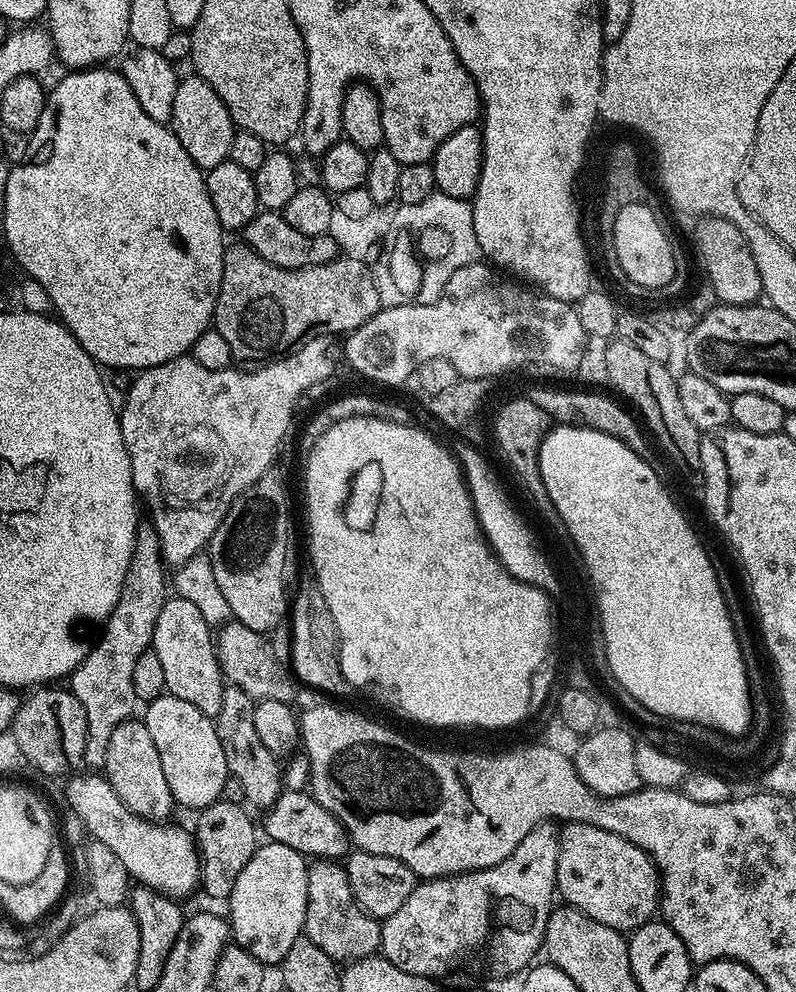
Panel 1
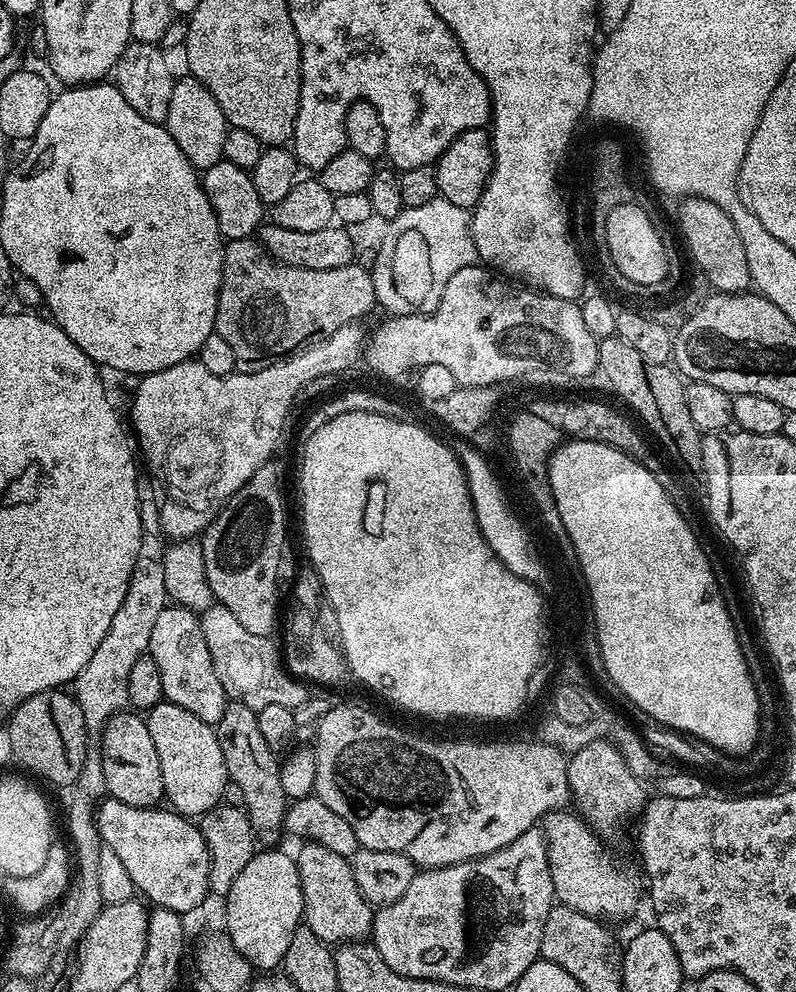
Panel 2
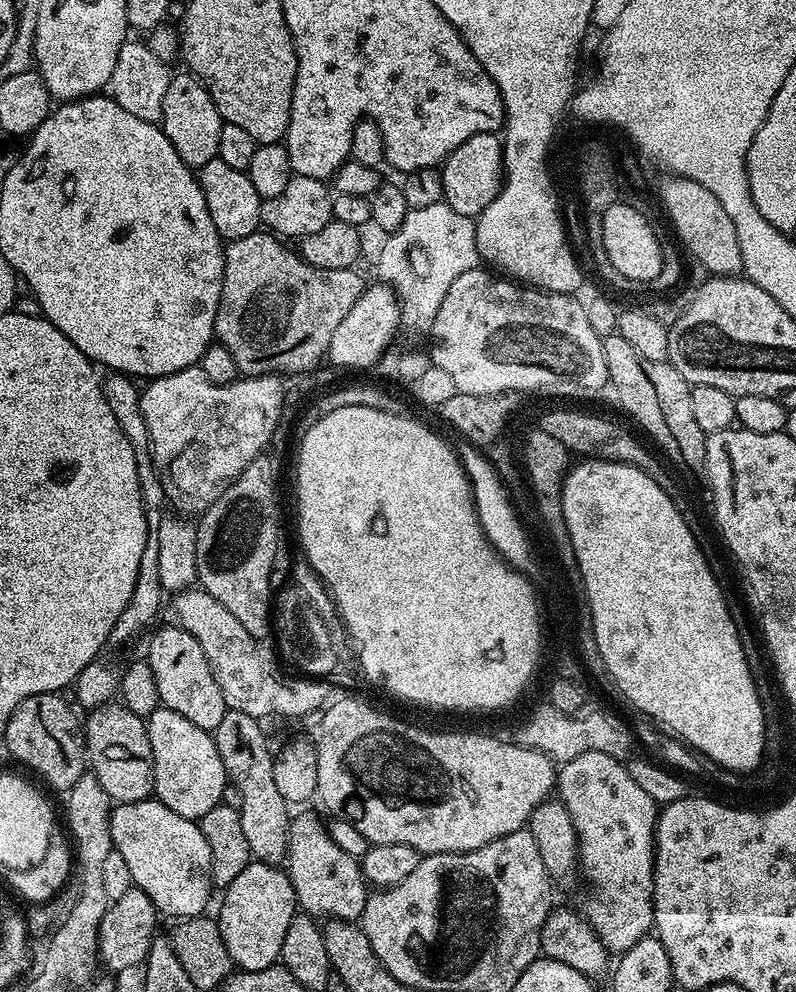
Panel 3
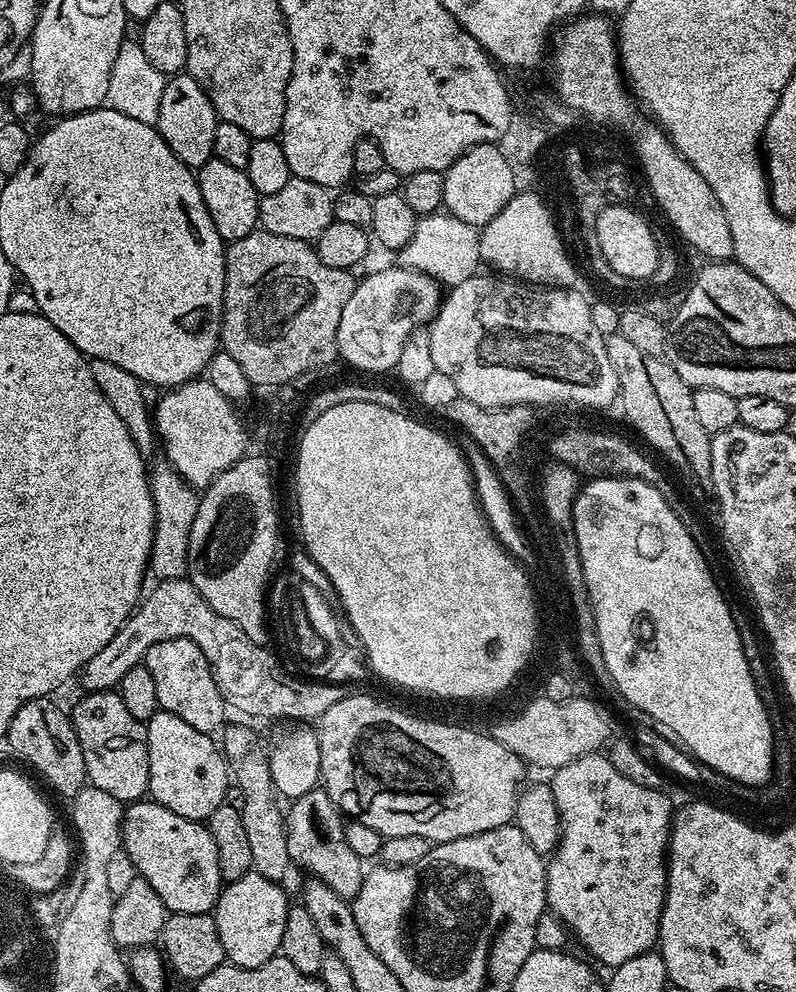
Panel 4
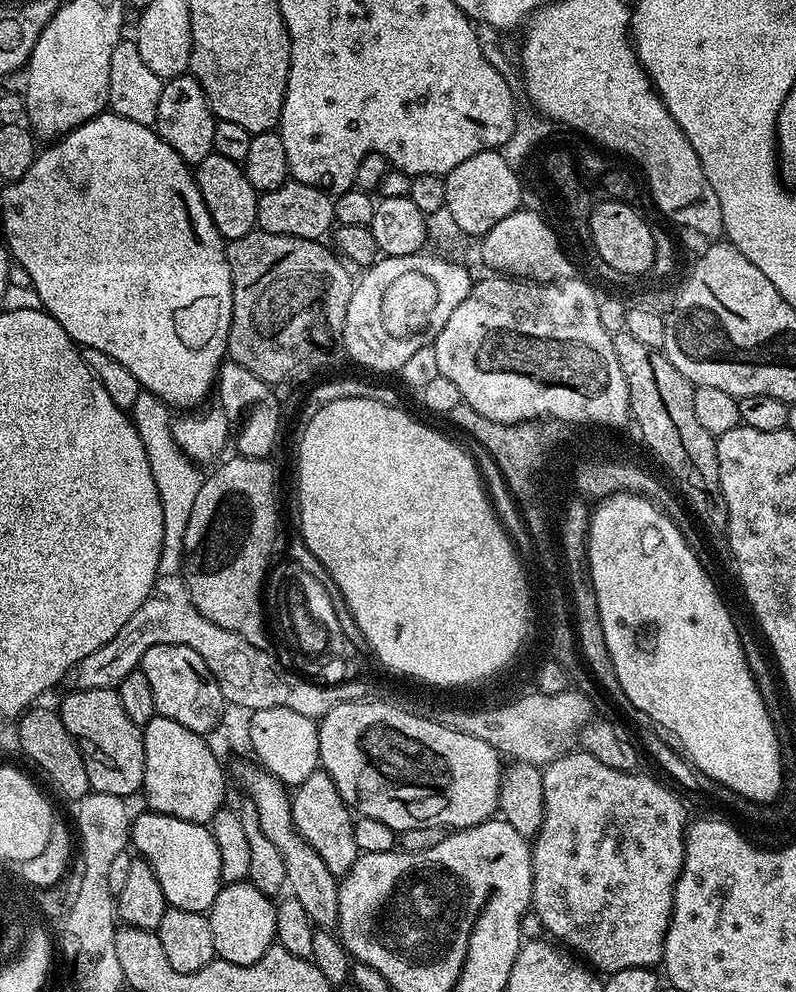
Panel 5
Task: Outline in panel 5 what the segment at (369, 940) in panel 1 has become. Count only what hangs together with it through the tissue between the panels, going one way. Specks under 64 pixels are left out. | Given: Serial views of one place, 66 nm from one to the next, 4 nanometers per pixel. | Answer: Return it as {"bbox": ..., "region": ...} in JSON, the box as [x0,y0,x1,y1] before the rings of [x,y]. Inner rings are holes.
{"bbox":[291,770,358,878],"region":[[[323,770],[310,774],[306,782],[295,785],[291,798],[292,825],[298,830],[298,834],[311,846],[314,854],[318,854],[322,862],[326,862],[326,870],[330,870],[337,878],[347,876],[358,855],[354,838],[356,826],[353,813],[338,794],[338,786],[334,786],[330,774]]]}

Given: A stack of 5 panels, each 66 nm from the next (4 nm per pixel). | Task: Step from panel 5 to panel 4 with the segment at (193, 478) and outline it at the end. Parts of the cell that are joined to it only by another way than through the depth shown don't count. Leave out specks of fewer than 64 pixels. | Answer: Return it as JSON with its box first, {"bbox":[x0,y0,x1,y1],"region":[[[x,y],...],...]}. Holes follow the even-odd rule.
{"bbox":[148,462,200,581],"region":[[[156,462],[150,468],[150,483],[152,485],[152,501],[154,502],[154,538],[152,539],[152,553],[148,559],[148,567],[151,575],[156,575],[157,581],[178,580],[187,573],[188,551],[190,550],[190,530],[194,526],[194,514],[198,514],[200,496],[197,489],[186,483],[184,477],[177,474],[172,469],[172,465],[167,462]]]}

